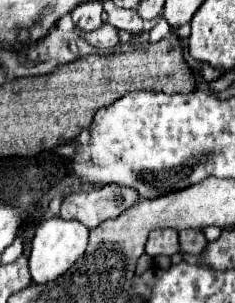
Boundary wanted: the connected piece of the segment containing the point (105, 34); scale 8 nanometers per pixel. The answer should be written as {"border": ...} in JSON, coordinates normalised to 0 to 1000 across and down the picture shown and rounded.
{"border":[[[464,76],[430,83],[413,102],[345,102],[336,109],[370,142],[387,142],[396,155],[447,168],[447,162],[472,162],[506,142],[506,116],[498,116],[498,96]]]}

